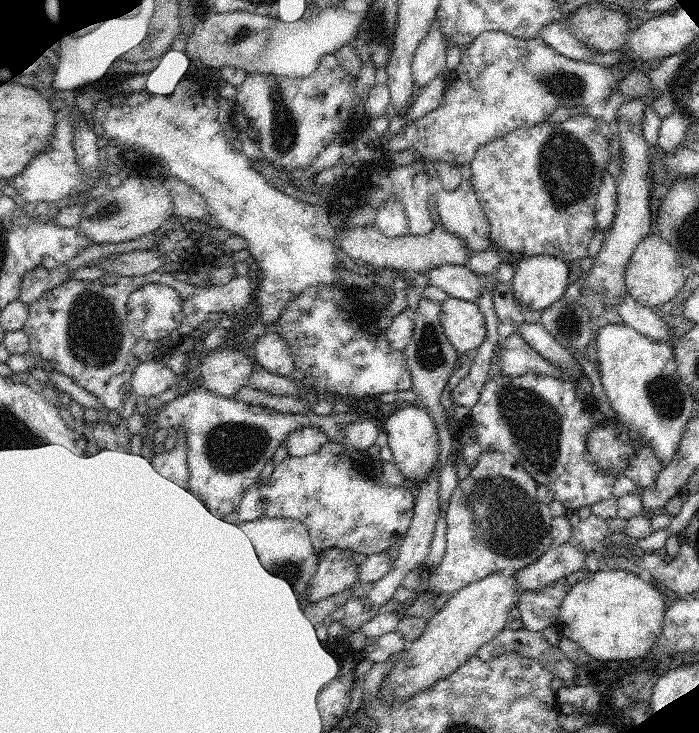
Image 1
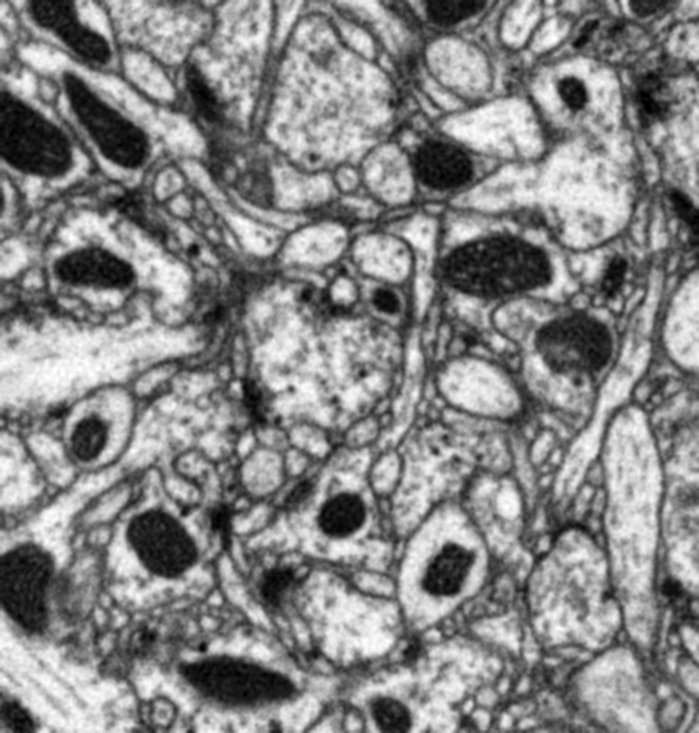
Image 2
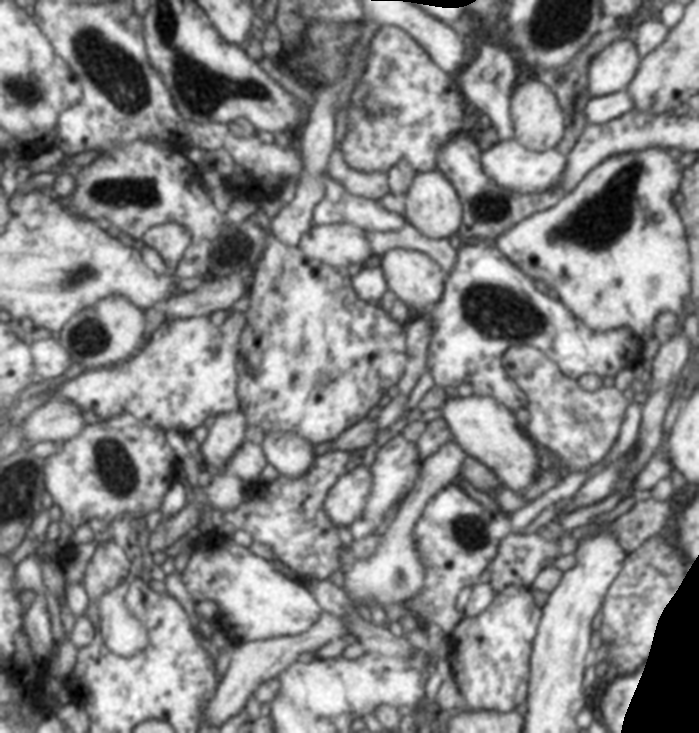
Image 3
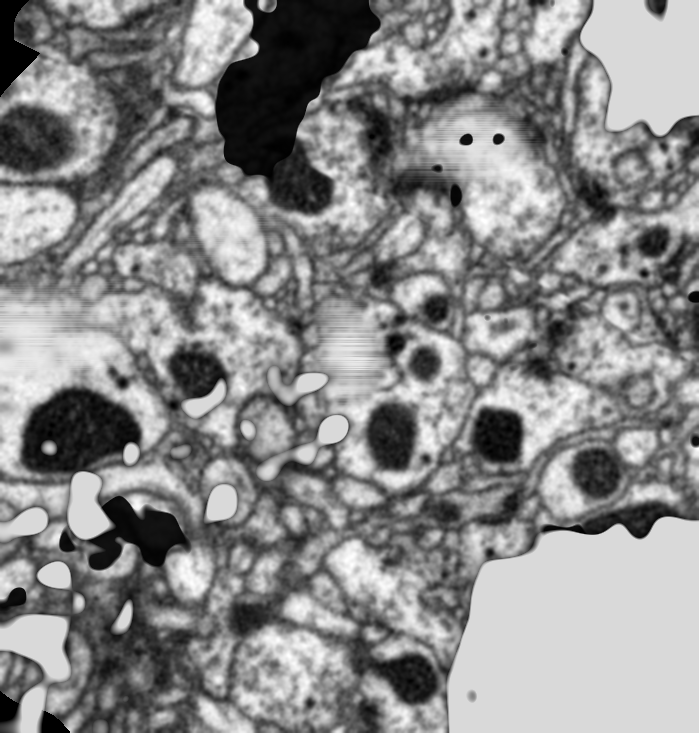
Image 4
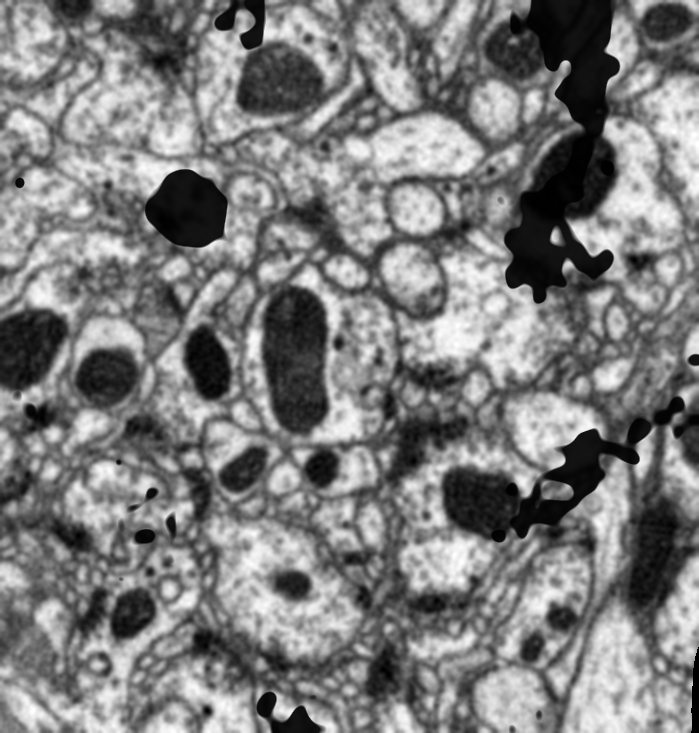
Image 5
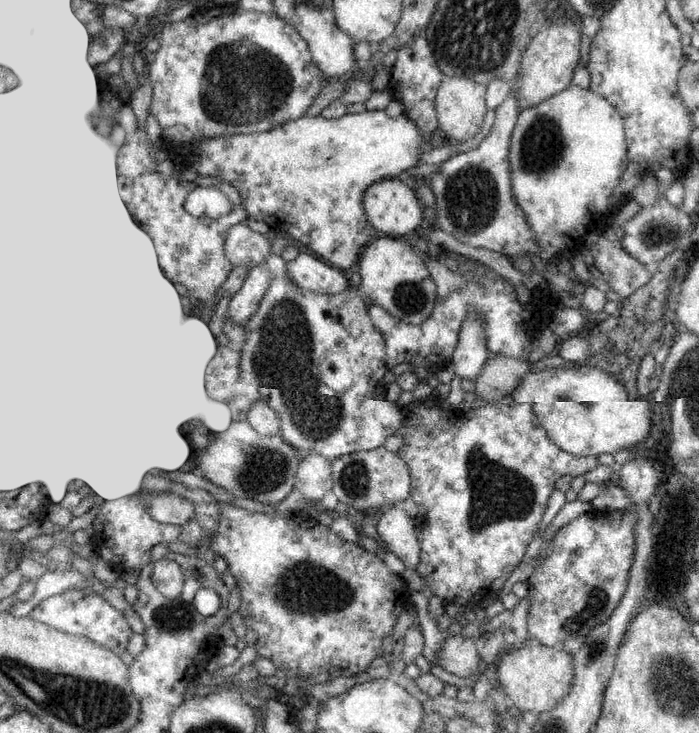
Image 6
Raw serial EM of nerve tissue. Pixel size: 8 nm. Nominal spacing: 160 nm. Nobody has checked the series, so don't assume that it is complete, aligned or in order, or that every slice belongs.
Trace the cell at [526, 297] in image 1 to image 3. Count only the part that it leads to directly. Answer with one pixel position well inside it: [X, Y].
[432, 205]

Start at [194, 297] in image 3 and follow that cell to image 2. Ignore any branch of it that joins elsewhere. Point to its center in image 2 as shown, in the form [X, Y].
[147, 386]

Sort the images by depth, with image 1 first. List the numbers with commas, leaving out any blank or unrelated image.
1, 2, 3, 4, 5, 6

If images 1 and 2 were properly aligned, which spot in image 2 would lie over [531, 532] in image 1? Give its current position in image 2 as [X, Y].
[597, 334]

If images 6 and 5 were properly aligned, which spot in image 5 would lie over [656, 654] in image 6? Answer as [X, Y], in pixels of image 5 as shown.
[614, 683]

